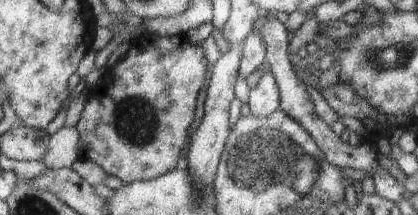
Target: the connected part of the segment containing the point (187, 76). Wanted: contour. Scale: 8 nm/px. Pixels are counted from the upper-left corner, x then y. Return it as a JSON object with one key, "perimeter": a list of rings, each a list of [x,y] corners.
{"perimeter":[[[145,33],[132,40],[126,55],[117,62],[115,82],[103,94],[89,98],[76,124],[78,132],[78,156],[81,160],[92,160],[103,168],[107,175],[116,176],[125,184],[148,181],[177,169],[181,162],[181,150],[187,146],[191,124],[195,120],[197,92],[205,80],[205,62],[201,46],[189,42],[186,34],[159,37]]]}

